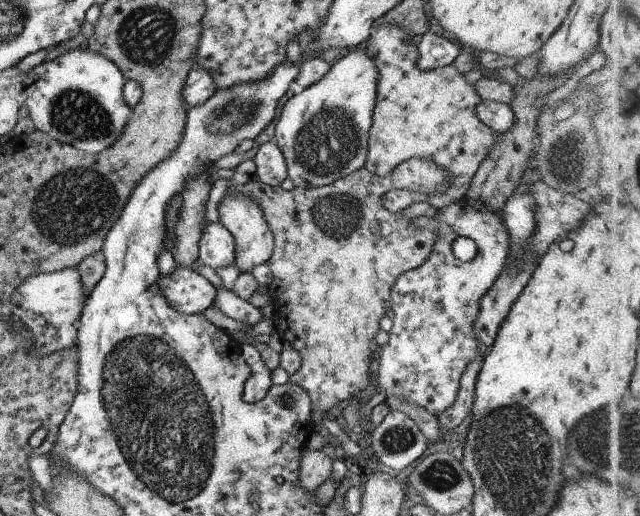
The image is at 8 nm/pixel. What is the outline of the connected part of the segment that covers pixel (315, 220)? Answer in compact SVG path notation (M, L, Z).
M363 167L359 170L356 170L354 173L348 174L346 177L343 177L342 179L336 180L335 182L332 182L330 185L327 186L320 186L319 188L308 188L308 189L302 189L302 188L293 188L292 190L284 190L281 186L274 186L270 187L267 185L264 185L260 181L255 181L254 178L249 179L244 184L232 184L229 187L227 187L225 191L224 197L226 195L232 196L233 194L240 194L241 196L245 196L246 198L249 198L250 200L253 200L261 209L263 220L266 222L266 225L268 226L268 229L270 230L270 233L273 235L273 249L271 256L268 258L268 261L265 263L268 266L268 269L270 269L272 273L272 280L271 283L268 285L267 293L269 294L270 301L273 305L273 313L272 313L272 320L273 320L273 328L275 329L274 333L279 335L279 338L281 339L282 343L285 344L285 346L288 346L292 349L295 349L300 353L301 356L301 364L300 367L292 374L288 376L288 381L292 384L296 384L300 388L304 389L304 391L308 394L309 399L311 400L311 421L312 426L319 425L321 423L321 415L325 415L325 412L327 409L330 409L332 405L335 403L340 403L340 401L344 401L344 399L351 399L351 397L358 397L360 395L360 391L362 389L366 389L366 385L368 385L369 378L368 378L368 365L370 365L370 357L372 353L374 353L374 350L376 350L377 347L377 341L375 340L375 335L378 333L379 327L378 327L378 320L385 315L385 311L388 307L390 307L390 288L392 287L392 284L394 281L396 281L396 278L405 271L414 269L415 267L418 267L425 259L426 256L430 253L435 233L433 232L434 229L431 228L431 225L423 228L416 228L415 226L410 226L409 221L402 217L395 217L392 213L390 213L381 202L381 195L389 188L387 185L387 179L381 178L378 176L375 176L374 174L368 173Z

